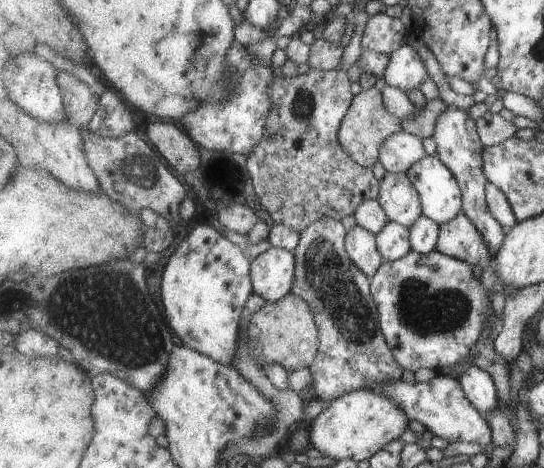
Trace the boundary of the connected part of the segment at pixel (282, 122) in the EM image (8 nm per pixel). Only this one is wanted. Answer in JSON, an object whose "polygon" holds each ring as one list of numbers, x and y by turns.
{"polygon":[[310,67,302,75,296,77,287,77,283,74,277,74,274,83,270,87,270,95,272,98,272,113,268,116,267,126,265,127,263,140,247,154,247,170,249,170,249,176,251,176,251,187,259,199,259,203,273,218,275,223,283,223,290,226,300,233,307,229,312,222,319,220,323,217,333,217,335,220,343,220,345,216,352,214,355,216,359,205,369,199,378,200,380,197,380,180,375,178,375,172,371,170,371,167,361,166,341,144,339,138,339,131,345,116,349,112,352,100,355,98,353,92,351,92,351,80,349,80,349,74,345,68,333,69,330,71,317,70]]}

